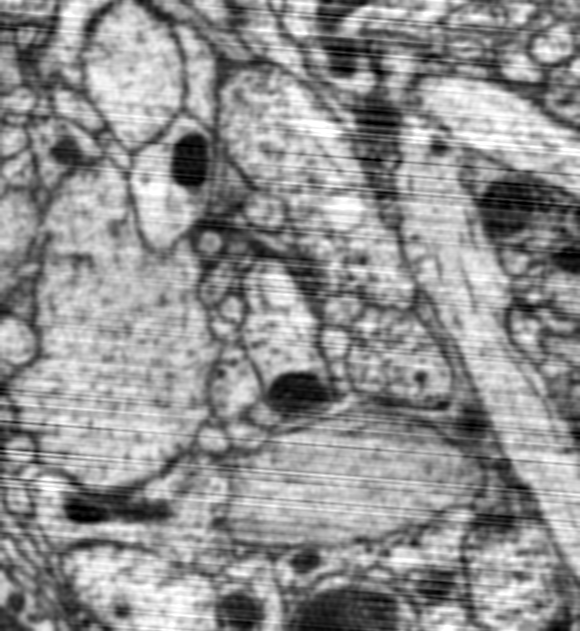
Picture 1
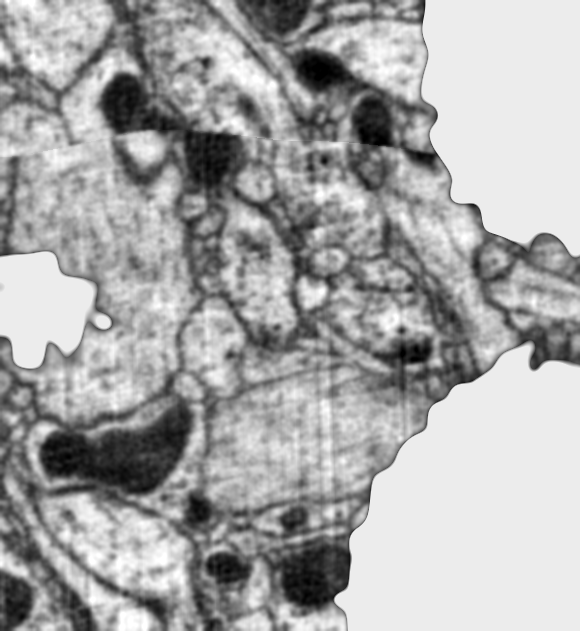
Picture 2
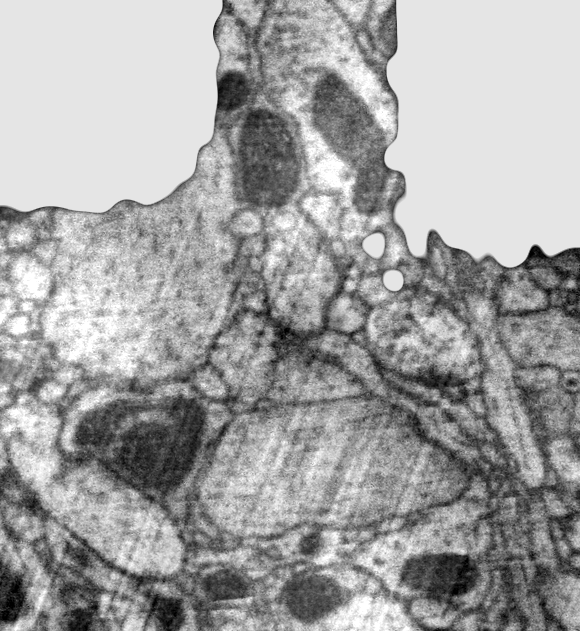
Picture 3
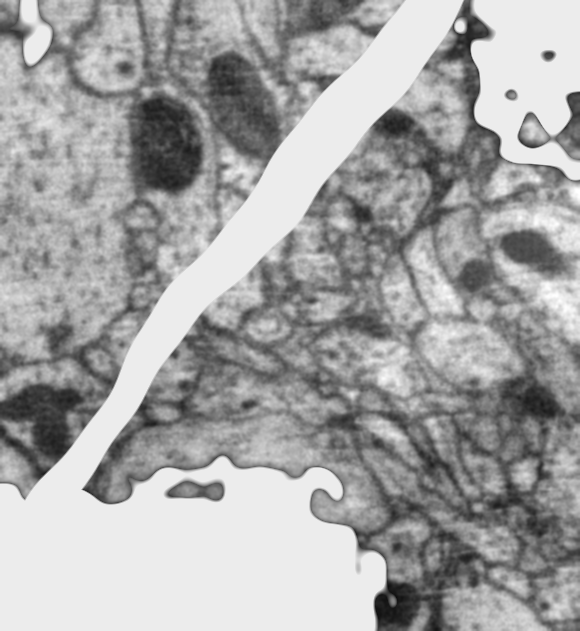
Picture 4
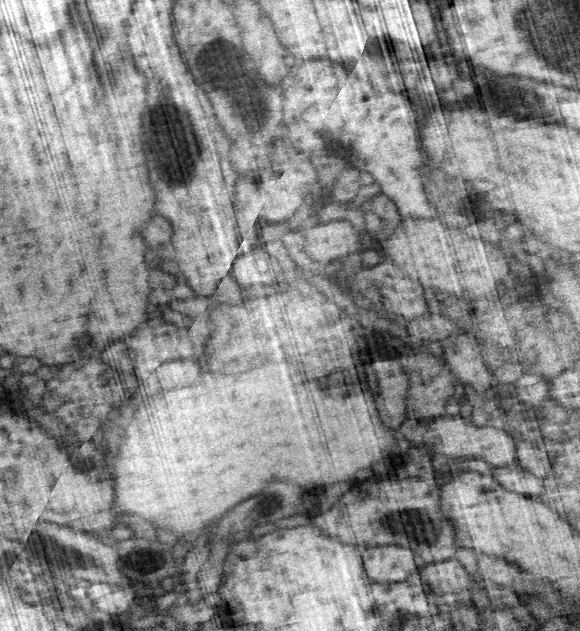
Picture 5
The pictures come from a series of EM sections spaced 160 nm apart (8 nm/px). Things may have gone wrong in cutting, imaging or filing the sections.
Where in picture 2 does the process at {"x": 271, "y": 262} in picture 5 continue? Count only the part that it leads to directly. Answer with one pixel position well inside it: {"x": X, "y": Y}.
{"x": 310, "y": 292}

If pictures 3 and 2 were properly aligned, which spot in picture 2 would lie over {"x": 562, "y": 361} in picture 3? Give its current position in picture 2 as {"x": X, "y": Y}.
{"x": 523, "y": 306}

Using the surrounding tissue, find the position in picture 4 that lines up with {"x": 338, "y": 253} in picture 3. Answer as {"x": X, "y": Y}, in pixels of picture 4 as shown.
{"x": 274, "y": 272}

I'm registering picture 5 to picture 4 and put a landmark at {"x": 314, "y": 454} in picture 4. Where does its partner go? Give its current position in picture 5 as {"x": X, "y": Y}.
{"x": 331, "y": 393}

